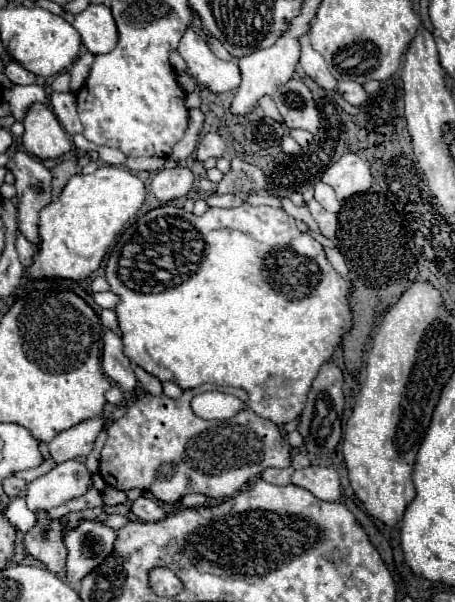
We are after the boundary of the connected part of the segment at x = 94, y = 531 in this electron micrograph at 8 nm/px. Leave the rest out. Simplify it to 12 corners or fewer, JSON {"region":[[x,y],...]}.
{"region":[[84,520],[64,536],[66,582],[76,584],[112,552],[114,530]]}

